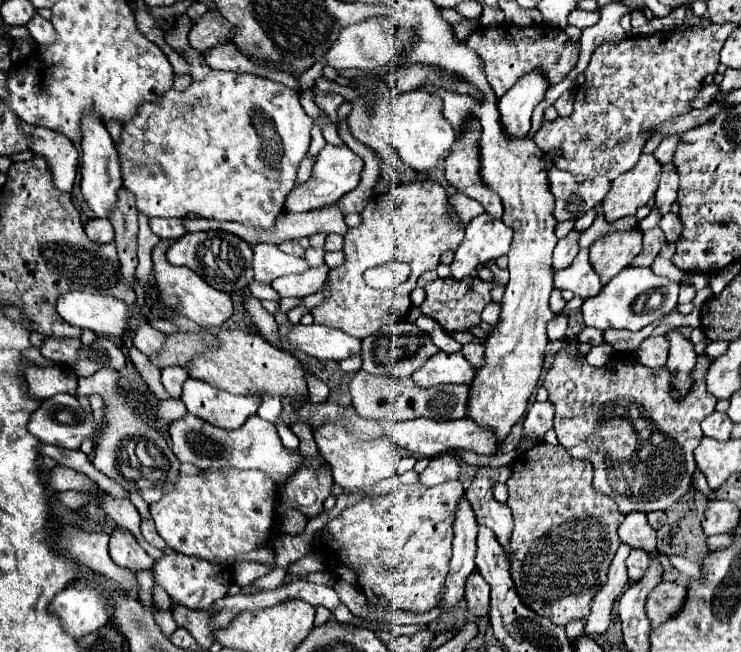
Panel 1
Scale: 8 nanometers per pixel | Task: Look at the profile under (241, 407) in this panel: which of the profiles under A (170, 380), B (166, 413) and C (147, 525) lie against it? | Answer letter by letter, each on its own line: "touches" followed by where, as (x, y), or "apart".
A: touches (182, 387)
B: touches (183, 404)
C: apart

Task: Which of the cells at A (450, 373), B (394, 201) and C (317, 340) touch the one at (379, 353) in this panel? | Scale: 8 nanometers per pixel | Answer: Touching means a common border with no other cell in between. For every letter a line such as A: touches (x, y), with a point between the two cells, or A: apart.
A: touches (424, 363)
B: touches (381, 327)
C: touches (361, 347)

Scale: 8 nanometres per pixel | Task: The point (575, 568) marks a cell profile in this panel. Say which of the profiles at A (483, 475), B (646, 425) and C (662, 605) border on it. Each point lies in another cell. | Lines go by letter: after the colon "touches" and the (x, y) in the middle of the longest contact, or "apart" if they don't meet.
A: touches (512, 530)
B: touches (592, 478)
C: apart

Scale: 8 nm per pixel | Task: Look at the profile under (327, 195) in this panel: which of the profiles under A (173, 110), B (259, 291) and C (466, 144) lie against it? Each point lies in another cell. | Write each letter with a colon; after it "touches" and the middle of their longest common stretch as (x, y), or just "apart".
A: touches (286, 197)
B: apart
C: apart

